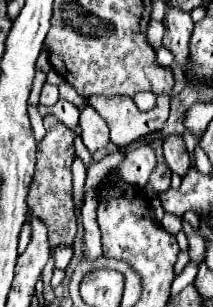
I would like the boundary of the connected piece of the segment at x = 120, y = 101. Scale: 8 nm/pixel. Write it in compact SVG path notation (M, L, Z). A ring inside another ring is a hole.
M158 95L156 107L142 113L128 97L90 97L90 105L110 127L110 141L118 147L126 147L132 141L160 131L168 119L170 97Z

